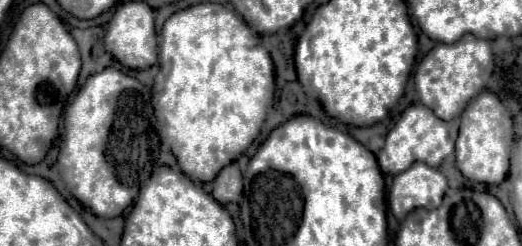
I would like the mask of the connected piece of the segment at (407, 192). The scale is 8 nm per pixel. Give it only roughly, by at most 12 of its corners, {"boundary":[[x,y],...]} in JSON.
{"boundary":[[413,163],[395,175],[389,207],[401,221],[435,209],[447,191],[439,169]]}

